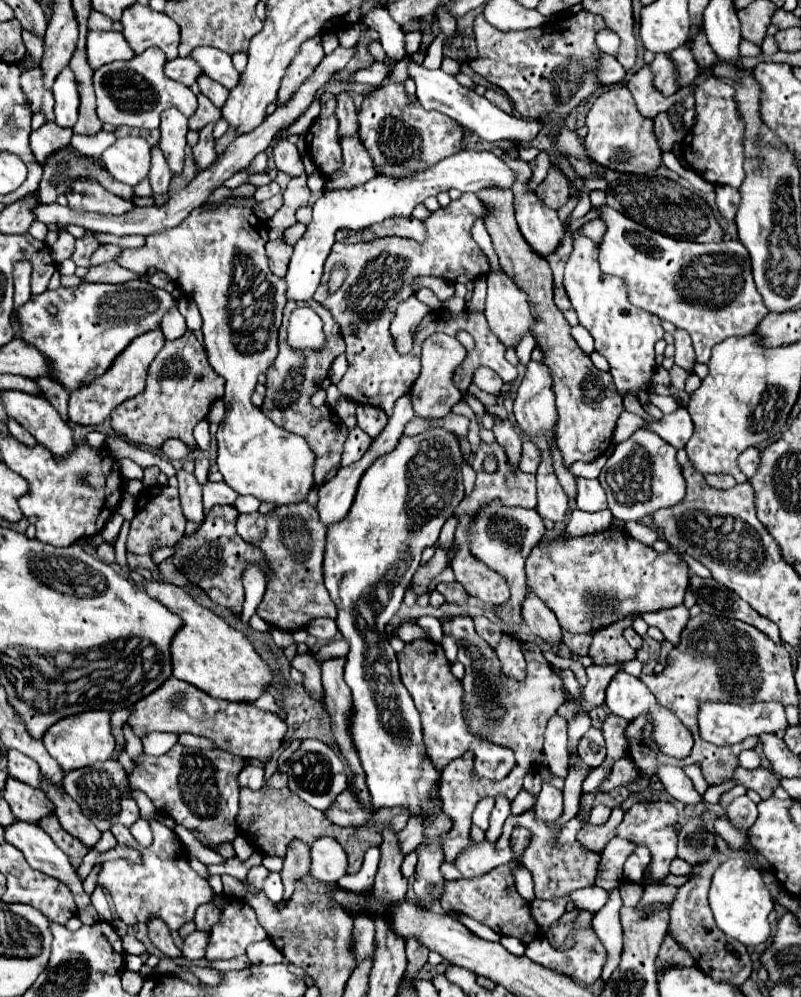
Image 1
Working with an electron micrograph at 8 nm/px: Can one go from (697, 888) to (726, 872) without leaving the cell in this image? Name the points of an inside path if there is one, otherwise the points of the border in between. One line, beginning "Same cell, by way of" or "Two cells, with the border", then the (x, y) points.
Two cells, with the border (723, 859), (723, 862), (713, 873), (708, 892), (708, 902), (716, 926), (727, 937), (740, 941), (749, 948)

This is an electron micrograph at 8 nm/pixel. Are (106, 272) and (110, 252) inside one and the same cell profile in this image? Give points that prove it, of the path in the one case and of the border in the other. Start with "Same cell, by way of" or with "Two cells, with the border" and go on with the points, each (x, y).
Two cells, with the border (90, 266), (97, 266), (100, 262), (109, 262), (115, 260)

